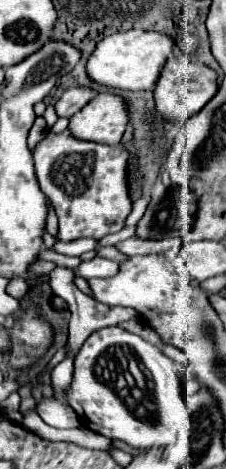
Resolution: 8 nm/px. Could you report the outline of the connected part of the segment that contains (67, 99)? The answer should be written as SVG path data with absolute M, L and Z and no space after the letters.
M77 86L77 88L65 90L65 94L55 102L57 116L71 118L71 116L73 116L75 112L79 112L95 94L97 94L97 90L87 88L87 86Z

